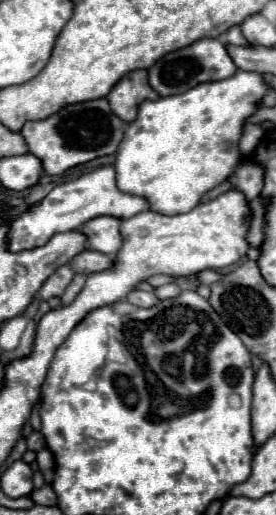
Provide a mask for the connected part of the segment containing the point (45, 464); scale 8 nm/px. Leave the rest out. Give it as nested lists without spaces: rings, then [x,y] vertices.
[[[43,448],[43,450],[37,452],[37,464],[39,464],[39,470],[45,476],[45,482],[51,484],[53,482],[53,456],[49,454],[47,448]]]

